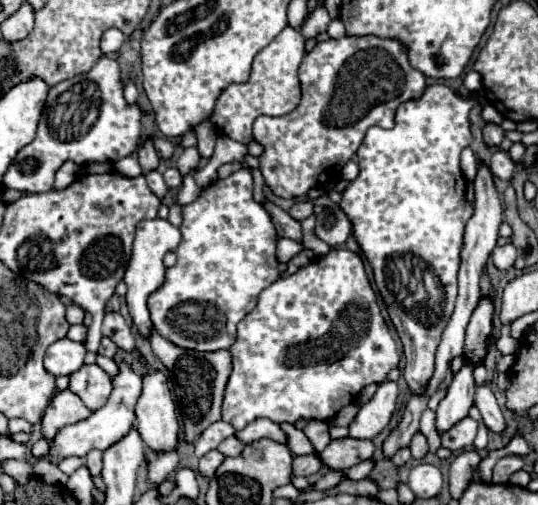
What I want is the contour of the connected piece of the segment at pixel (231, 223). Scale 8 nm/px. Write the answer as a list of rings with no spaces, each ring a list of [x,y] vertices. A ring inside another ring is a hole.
[[[242,166],[224,180],[216,180],[202,188],[200,196],[182,208],[182,242],[176,248],[176,266],[166,270],[164,284],[150,294],[148,310],[154,328],[172,344],[180,348],[214,352],[230,348],[236,340],[236,324],[254,310],[258,294],[280,278],[276,260],[276,230],[268,210],[252,196],[254,178],[252,168]]]

